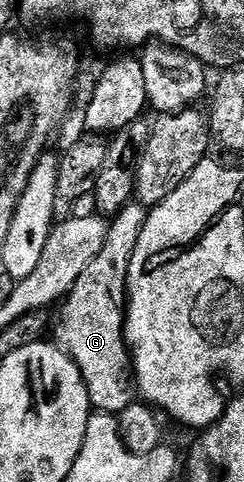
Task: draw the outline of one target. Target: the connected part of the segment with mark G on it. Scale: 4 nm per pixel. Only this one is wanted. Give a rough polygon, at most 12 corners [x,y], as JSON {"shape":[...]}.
{"shape":[[126,205],[63,298],[54,340],[92,410],[133,404],[127,271],[148,210]]}

